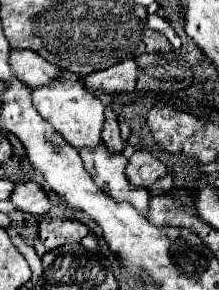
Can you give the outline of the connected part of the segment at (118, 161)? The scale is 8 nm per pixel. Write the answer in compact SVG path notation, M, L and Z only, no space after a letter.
M104 143L96 147L96 151L80 151L84 155L84 163L88 163L88 169L92 171L92 177L108 195L114 195L116 201L128 201L132 203L142 215L146 215L148 207L148 189L144 187L132 187L124 175L126 159L122 153L112 155Z

